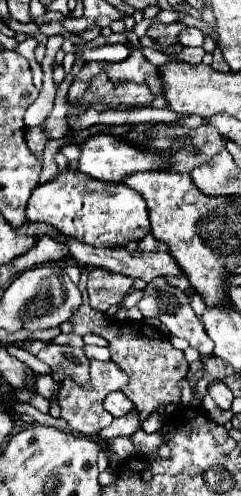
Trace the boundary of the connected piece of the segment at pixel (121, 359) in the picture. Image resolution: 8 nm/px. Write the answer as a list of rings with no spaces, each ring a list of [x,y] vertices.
[[[84,292],[84,302],[74,312],[74,316],[66,320],[60,328],[62,332],[74,332],[74,334],[100,334],[110,342],[108,348],[110,348],[112,360],[130,374],[130,382],[122,392],[134,402],[140,414],[140,422],[144,422],[158,406],[180,404],[178,384],[180,380],[186,378],[186,372],[188,372],[188,362],[182,350],[176,350],[170,344],[170,340],[152,326],[138,324],[138,322],[110,322],[110,326],[104,326],[104,324],[106,324],[106,316],[90,308]]]

